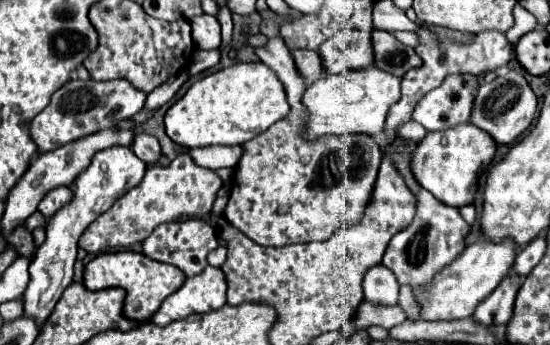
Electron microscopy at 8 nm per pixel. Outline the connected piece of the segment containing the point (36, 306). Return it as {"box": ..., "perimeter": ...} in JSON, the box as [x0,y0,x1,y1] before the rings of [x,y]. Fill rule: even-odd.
{"box":[23,146,145,326],"perimeter":[[[113,146],[113,148],[105,148],[105,150],[97,152],[91,158],[91,164],[87,166],[87,170],[83,170],[75,178],[71,200],[49,218],[49,222],[47,222],[49,238],[45,238],[45,242],[37,248],[35,260],[31,260],[31,266],[29,266],[31,280],[29,280],[29,286],[27,286],[25,294],[23,294],[25,314],[33,316],[39,326],[43,326],[43,322],[49,318],[49,314],[53,312],[53,308],[57,304],[57,298],[63,294],[65,286],[71,284],[71,280],[73,280],[73,264],[75,264],[75,258],[77,258],[77,240],[83,234],[83,230],[99,214],[103,214],[115,200],[119,200],[127,190],[135,188],[141,182],[143,174],[145,174],[145,164],[133,154],[131,148],[127,148],[127,146]],[[53,262],[63,262],[65,264],[65,278],[63,278],[61,286],[57,288],[53,300],[49,300],[47,304],[41,304],[39,296],[49,288],[49,282],[51,282],[49,274],[45,272],[45,268],[47,268],[47,264],[53,264]]]}

